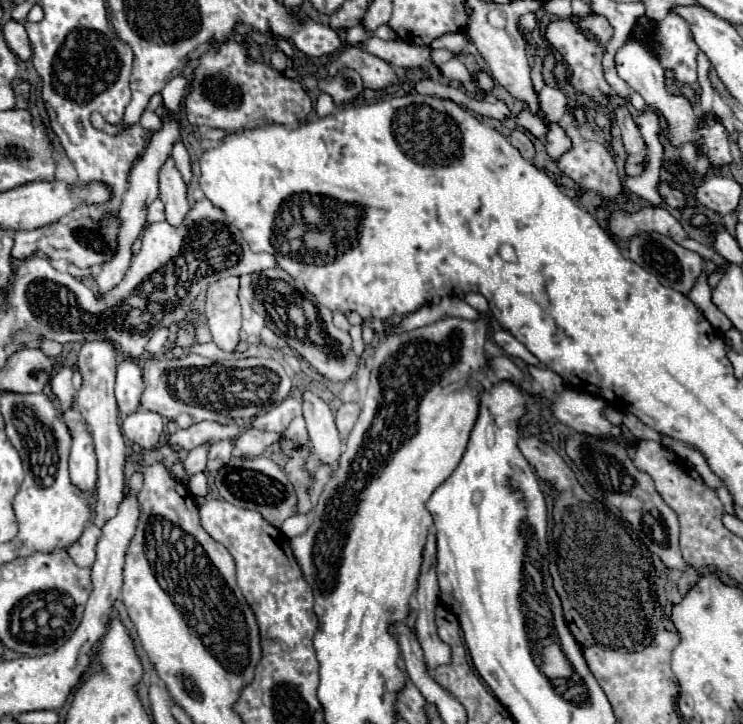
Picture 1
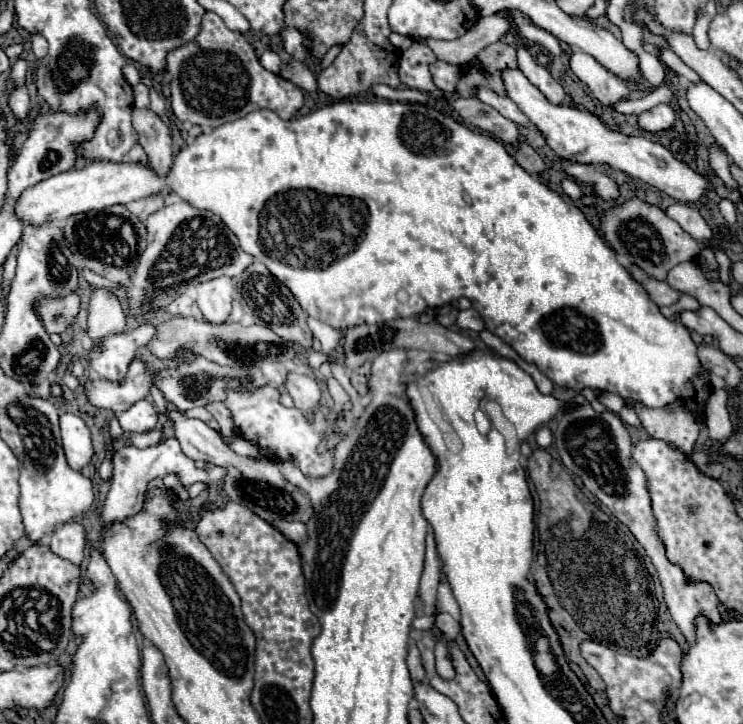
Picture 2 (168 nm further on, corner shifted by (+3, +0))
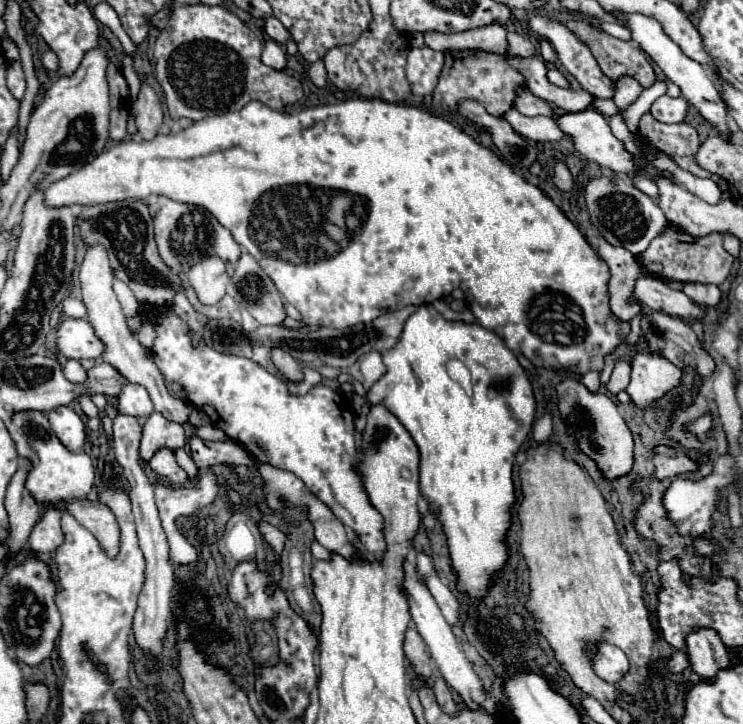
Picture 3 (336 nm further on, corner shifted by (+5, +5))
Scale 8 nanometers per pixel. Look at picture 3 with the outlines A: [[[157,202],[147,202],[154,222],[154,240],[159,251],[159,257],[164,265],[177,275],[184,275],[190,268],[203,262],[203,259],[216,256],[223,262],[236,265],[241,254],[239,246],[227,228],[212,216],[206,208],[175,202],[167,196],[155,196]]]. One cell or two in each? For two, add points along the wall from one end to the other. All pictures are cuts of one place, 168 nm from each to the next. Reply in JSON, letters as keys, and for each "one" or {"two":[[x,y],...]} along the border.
{"A":"one"}

